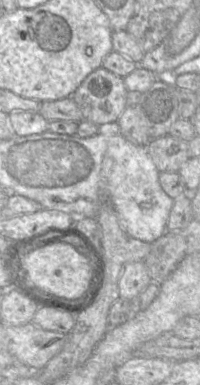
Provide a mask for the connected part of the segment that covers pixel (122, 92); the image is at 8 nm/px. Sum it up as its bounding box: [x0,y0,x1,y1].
[71,66,131,126]

